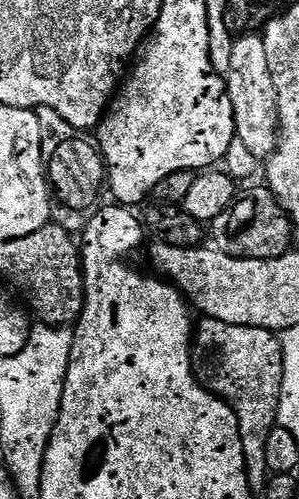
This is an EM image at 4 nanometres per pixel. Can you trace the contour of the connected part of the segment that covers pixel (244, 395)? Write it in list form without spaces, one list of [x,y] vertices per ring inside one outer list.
[[[199,319],[192,332],[194,371],[201,383],[225,400],[236,414],[240,442],[244,446],[246,472],[251,481],[267,479],[264,449],[268,434],[278,422],[278,403],[282,397],[282,341],[263,328],[232,326],[219,320]]]

